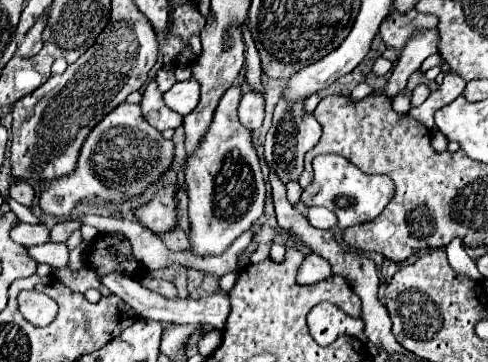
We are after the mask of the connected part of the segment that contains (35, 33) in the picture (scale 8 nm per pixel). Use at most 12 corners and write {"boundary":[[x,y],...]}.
{"boundary":[[45,16],[25,34],[17,54],[33,58],[41,50],[41,32]]}

